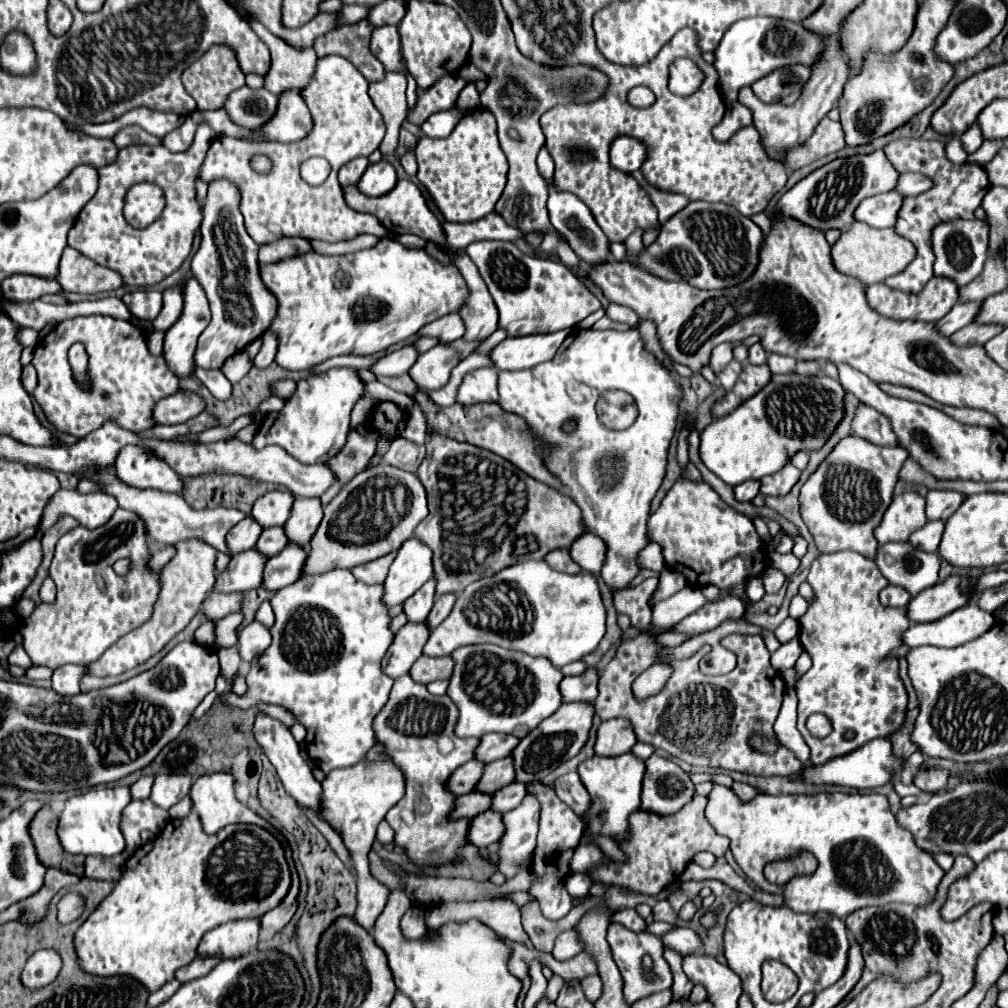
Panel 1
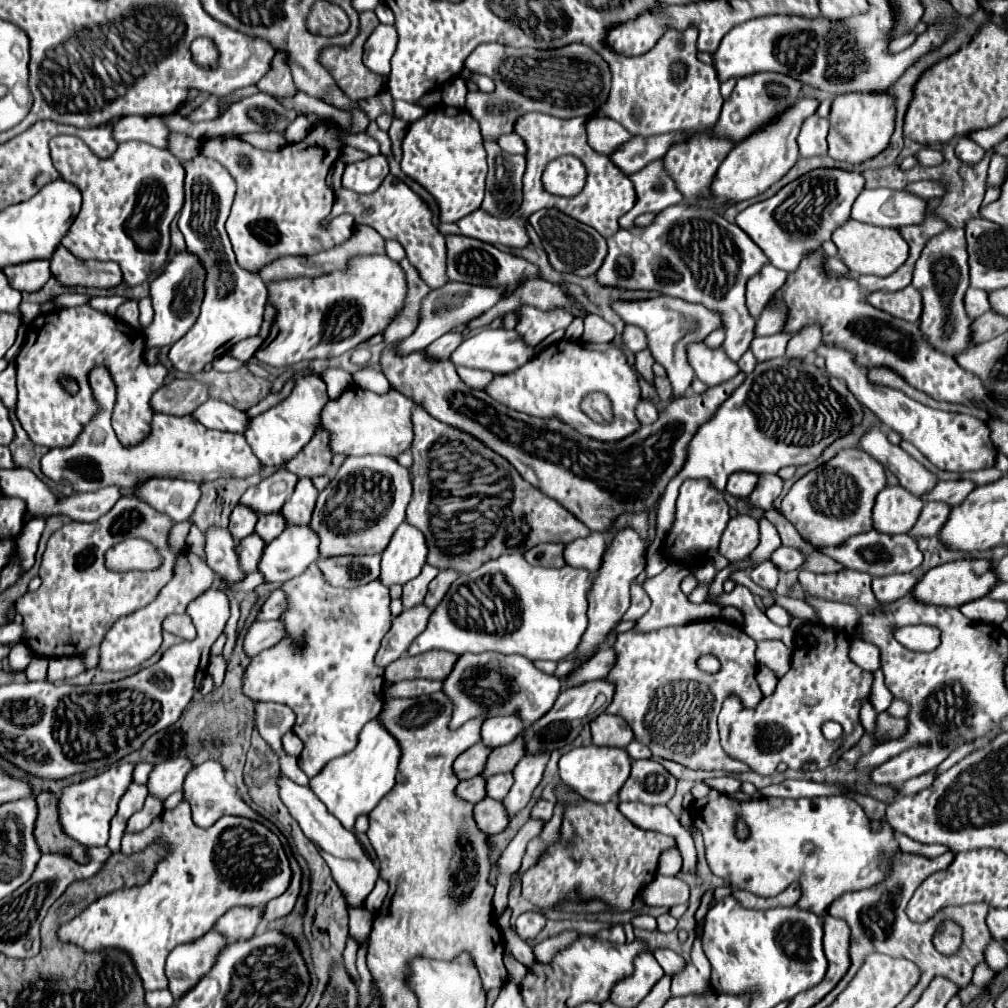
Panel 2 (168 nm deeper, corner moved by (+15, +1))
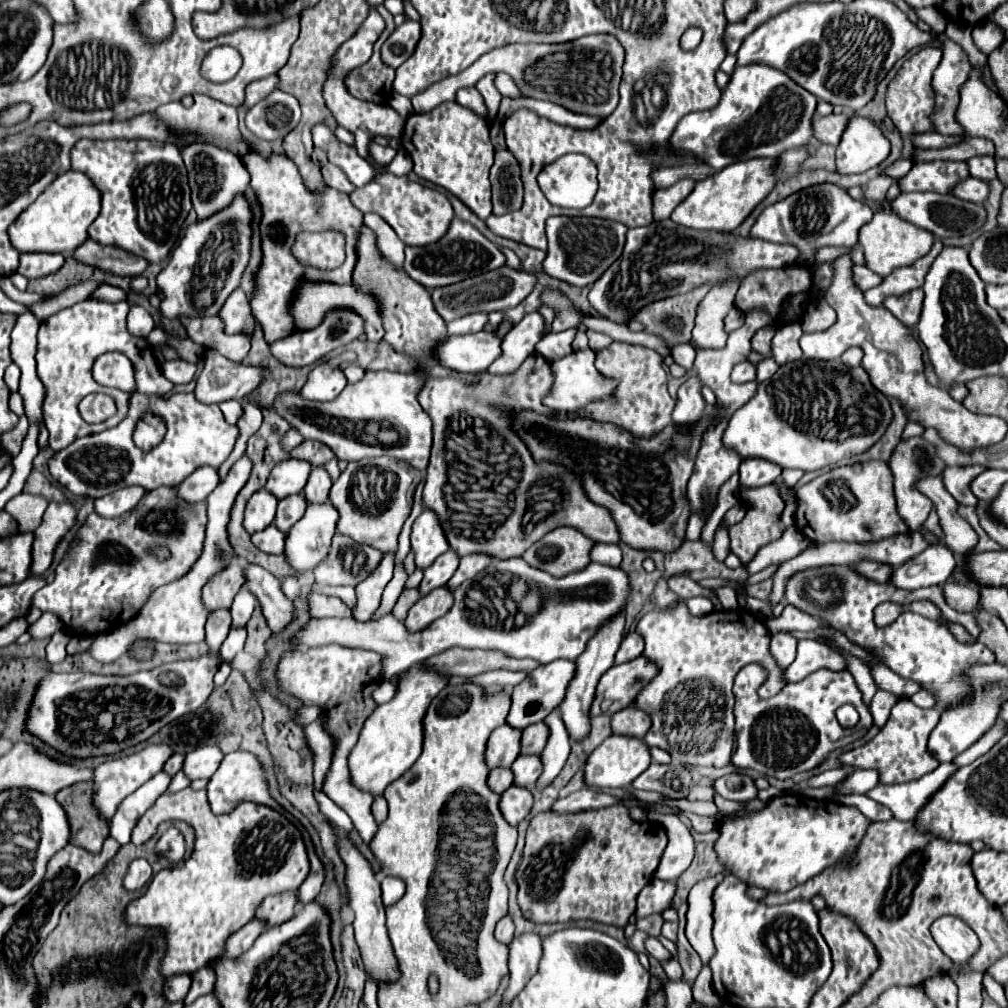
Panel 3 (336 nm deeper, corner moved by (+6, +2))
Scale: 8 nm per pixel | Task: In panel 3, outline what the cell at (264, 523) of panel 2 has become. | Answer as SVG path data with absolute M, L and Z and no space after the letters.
M298 493L298 495L290 495L282 501L278 501L278 509L276 509L276 519L274 525L286 533L298 519L302 519L304 511L306 511L306 499Z

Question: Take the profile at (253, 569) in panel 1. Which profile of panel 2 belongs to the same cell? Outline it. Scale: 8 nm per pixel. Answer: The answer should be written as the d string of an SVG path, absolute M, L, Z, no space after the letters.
M255 532L249 534L247 538L243 538L237 546L237 554L239 554L239 562L241 562L241 568L249 574L249 572L255 572L257 570L257 564L259 564L259 558L263 554L263 548L265 548L265 540L261 540L261 536L257 536Z

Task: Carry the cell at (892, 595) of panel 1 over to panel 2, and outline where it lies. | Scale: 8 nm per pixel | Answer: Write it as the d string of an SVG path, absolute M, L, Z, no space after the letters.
M893 574L885 578L873 578L873 594L881 604L895 602L909 594L917 584L915 574Z

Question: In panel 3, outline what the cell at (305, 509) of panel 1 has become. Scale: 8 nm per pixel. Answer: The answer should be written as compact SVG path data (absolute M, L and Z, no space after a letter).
M318 467L318 469L312 469L302 495L306 497L308 503L324 503L324 501L328 501L330 487L332 487L332 481L330 481L326 469Z

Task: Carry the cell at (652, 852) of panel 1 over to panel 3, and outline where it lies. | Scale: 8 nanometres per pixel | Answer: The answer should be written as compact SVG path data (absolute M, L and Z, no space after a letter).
M612 805L604 809L580 811L574 815L544 815L540 831L534 833L534 819L526 833L526 847L522 863L516 871L518 903L526 919L538 923L564 923L578 919L592 919L606 925L624 927L636 913L638 893L652 881L660 857L666 849L668 837L662 825L652 821L634 821L624 805Z

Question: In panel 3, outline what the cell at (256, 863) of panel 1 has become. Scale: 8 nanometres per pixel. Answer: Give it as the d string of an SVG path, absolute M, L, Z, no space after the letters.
M190 787L178 791L176 795L164 793L162 797L158 797L158 801L136 823L132 831L132 843L142 845L154 835L156 827L162 821L172 821L172 819L188 821L188 825L196 833L194 851L190 859L186 859L178 867L162 869L160 873L156 873L148 885L148 891L142 897L130 901L128 907L124 909L126 925L162 929L166 933L166 955L160 961L160 973L164 979L184 973L192 975L200 967L210 965L210 961L214 961L218 953L222 953L226 937L238 931L254 917L254 909L264 901L264 897L296 891L306 879L310 869L302 835L284 815L254 803L238 805L232 813L226 815L214 815L208 807L206 791L192 791Z

